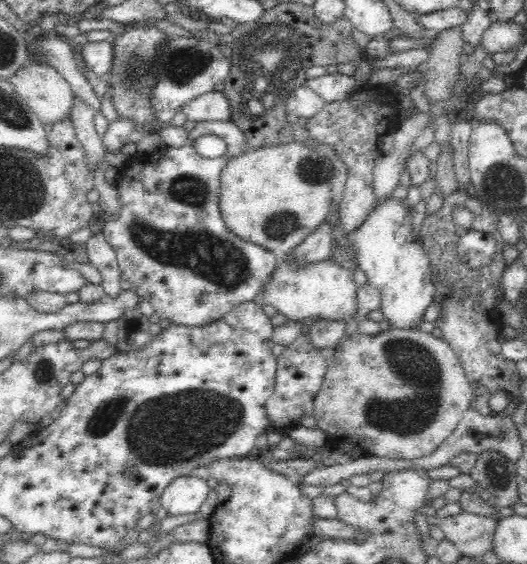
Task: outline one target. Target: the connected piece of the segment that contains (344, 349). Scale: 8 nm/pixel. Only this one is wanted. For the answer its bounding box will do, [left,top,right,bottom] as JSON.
[314,325,472,460]

